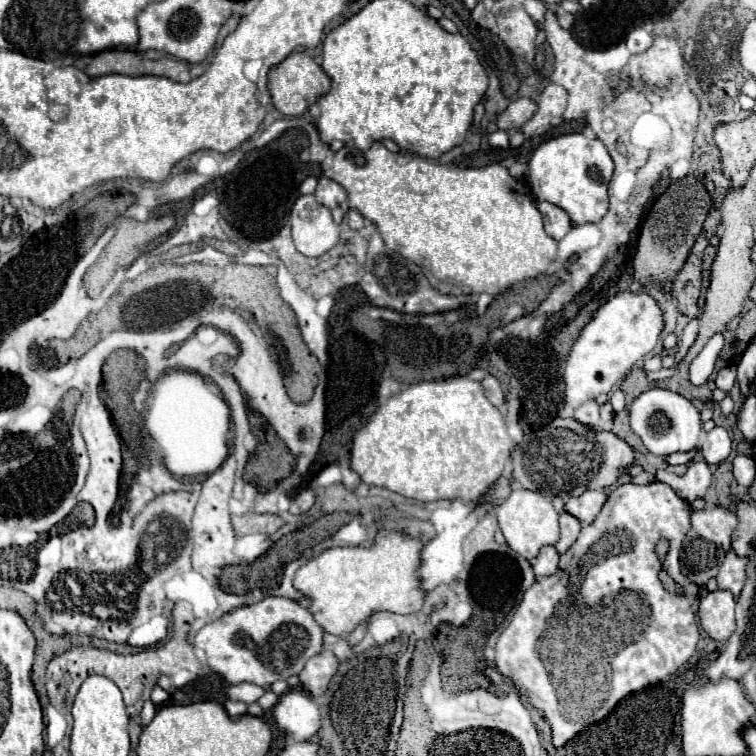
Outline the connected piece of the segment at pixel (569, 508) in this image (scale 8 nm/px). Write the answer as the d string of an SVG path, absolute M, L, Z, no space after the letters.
M587 490L581 496L573 496L565 502L565 512L575 516L581 524L591 524L597 514L601 512L603 504L607 500L607 494L603 490Z

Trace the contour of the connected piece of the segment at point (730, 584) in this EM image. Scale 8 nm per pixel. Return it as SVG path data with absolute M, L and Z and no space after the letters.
M729 550L725 562L719 568L717 584L721 590L731 590L733 596L739 596L739 590L745 584L745 558L739 558L733 550Z

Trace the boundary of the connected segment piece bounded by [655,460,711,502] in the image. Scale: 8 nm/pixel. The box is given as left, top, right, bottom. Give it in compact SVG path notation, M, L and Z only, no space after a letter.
M697 460L697 462L689 462L685 476L675 476L667 470L657 470L655 478L659 482L669 484L683 500L693 502L695 498L705 496L709 484L711 484L711 470L705 460Z

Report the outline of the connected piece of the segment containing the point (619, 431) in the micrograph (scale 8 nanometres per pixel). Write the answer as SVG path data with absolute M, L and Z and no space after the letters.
M625 408L623 412L615 414L615 424L613 424L613 432L619 436L619 438L637 438L637 434L631 430L629 426L629 410Z

